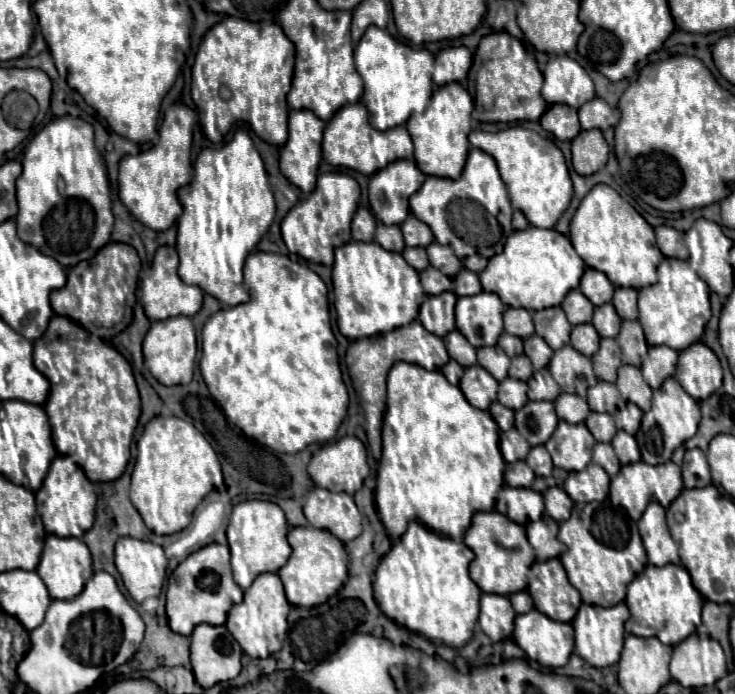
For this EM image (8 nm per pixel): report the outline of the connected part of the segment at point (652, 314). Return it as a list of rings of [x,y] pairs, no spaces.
[[[665,258],[659,264],[659,280],[653,286],[638,291],[638,321],[643,326],[649,346],[671,346],[673,350],[685,350],[691,342],[699,342],[705,324],[711,318],[709,288],[695,274],[687,260]]]

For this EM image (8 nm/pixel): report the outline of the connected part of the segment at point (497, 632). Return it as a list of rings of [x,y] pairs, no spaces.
[[[481,594],[479,626],[493,642],[511,638],[513,620],[515,620],[515,610],[509,598],[503,598],[499,594]]]

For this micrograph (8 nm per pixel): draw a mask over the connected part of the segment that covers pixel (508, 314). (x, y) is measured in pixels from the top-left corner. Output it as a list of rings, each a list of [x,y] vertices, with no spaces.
[[[507,308],[503,314],[503,320],[505,320],[507,334],[515,334],[519,338],[529,338],[535,332],[531,312],[525,308]]]

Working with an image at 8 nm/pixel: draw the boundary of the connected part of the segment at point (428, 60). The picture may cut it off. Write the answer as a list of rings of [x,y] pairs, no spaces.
[[[369,26],[361,42],[355,46],[355,68],[363,78],[365,92],[361,96],[369,110],[369,122],[377,130],[403,126],[415,112],[423,112],[431,100],[433,54],[425,48],[417,50],[397,42],[387,30]]]

